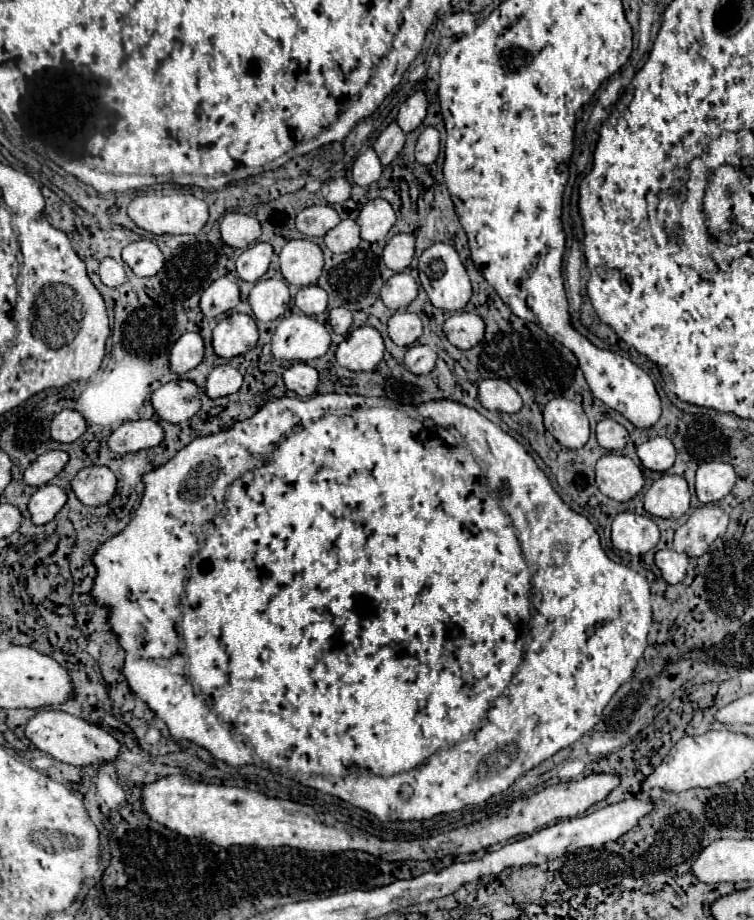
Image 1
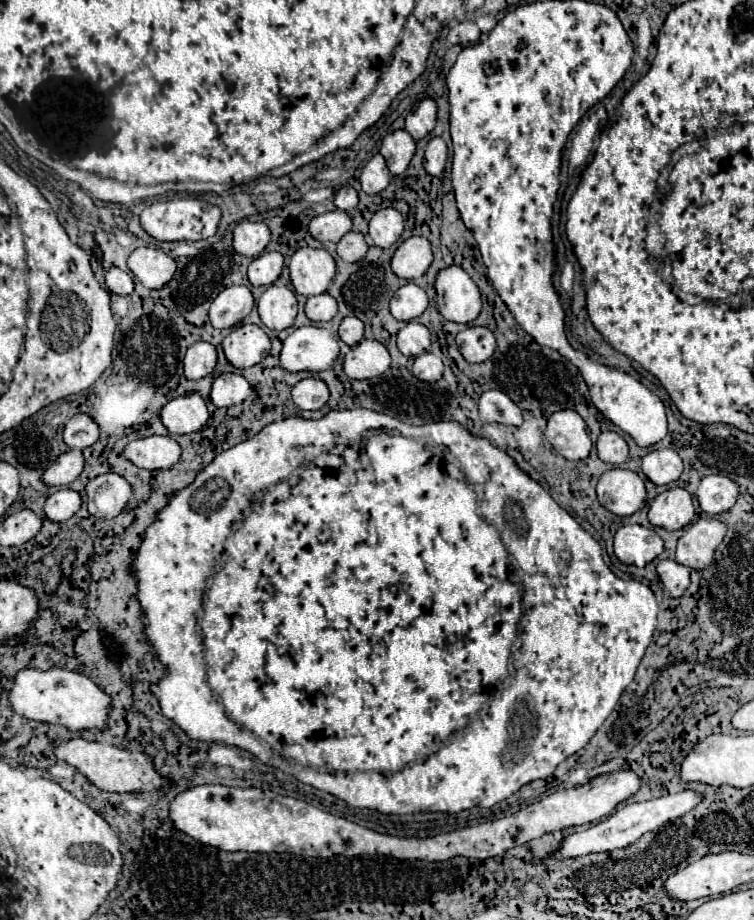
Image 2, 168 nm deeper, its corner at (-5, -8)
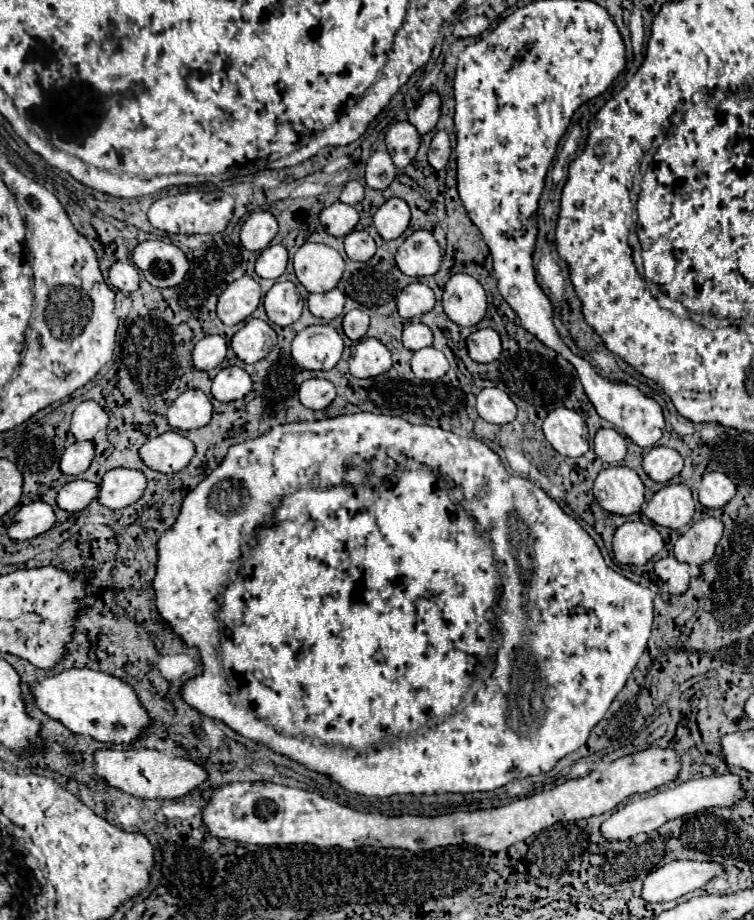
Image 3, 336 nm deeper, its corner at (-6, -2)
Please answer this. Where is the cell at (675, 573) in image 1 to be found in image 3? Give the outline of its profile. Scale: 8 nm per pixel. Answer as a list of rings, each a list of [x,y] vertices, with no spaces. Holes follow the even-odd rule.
[[[674,557],[658,559],[654,563],[654,573],[664,581],[668,593],[672,593],[672,595],[680,595],[688,589],[688,583],[690,583],[688,565],[676,561]]]

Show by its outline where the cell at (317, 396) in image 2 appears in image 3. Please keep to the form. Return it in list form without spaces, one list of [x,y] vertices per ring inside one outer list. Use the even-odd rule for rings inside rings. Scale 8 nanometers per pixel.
[[[308,379],[300,385],[298,395],[304,407],[312,411],[322,411],[334,401],[336,389],[328,379]]]

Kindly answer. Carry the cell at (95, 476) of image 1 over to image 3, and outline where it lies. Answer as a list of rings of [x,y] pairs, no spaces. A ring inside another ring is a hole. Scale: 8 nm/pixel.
[[[112,469],[102,477],[98,501],[108,509],[122,509],[136,503],[146,489],[146,477],[136,469]]]

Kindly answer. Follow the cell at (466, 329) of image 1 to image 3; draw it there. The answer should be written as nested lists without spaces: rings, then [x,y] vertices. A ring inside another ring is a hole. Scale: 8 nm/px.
[[[478,329],[474,331],[468,339],[468,353],[474,361],[478,363],[492,363],[500,357],[502,353],[502,345],[500,345],[500,337],[494,329]]]

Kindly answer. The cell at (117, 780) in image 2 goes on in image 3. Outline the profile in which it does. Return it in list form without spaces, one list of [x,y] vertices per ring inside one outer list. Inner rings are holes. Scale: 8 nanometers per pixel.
[[[102,749],[94,755],[94,767],[96,773],[106,779],[110,787],[122,789],[124,793],[140,799],[180,799],[190,791],[198,789],[208,779],[206,769],[196,765],[194,761],[164,755],[156,749]]]

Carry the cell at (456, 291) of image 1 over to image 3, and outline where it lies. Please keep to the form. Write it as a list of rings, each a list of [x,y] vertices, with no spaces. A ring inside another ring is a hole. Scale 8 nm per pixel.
[[[464,273],[448,279],[442,295],[444,313],[460,327],[474,327],[486,315],[486,293],[482,285]]]

